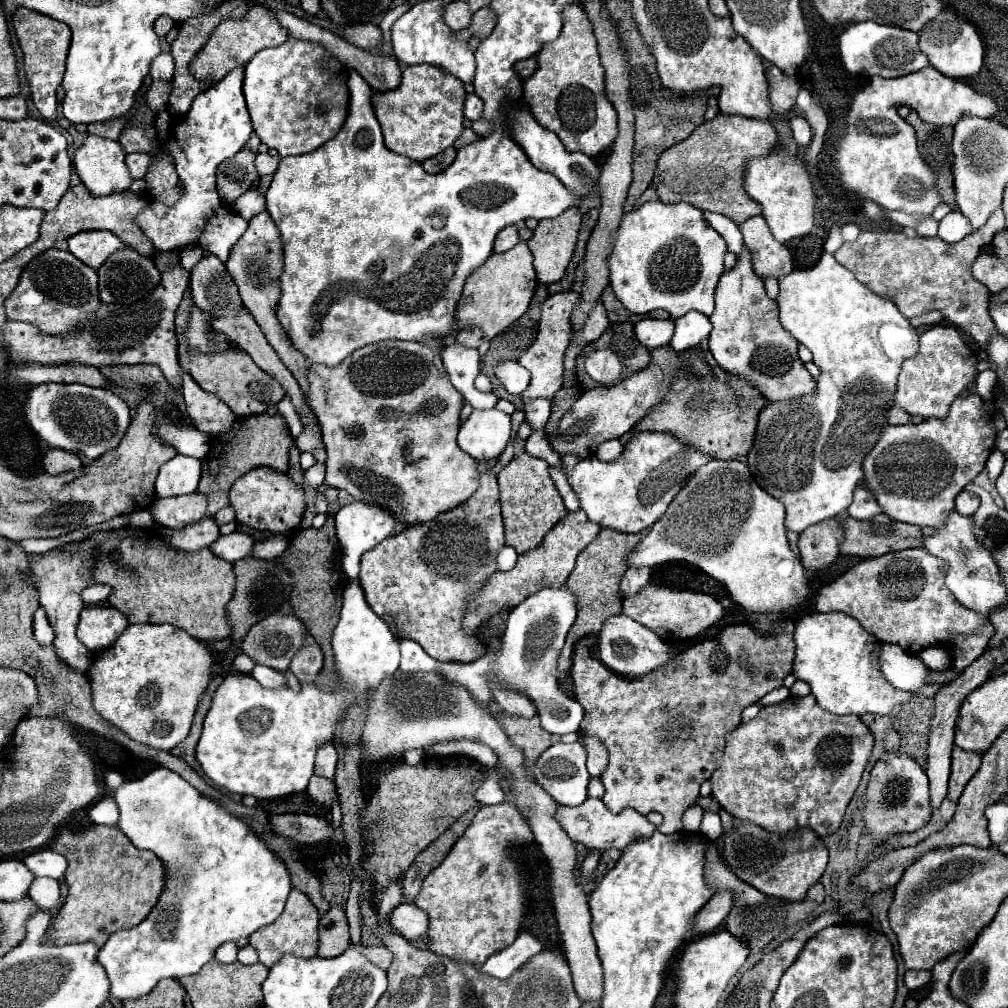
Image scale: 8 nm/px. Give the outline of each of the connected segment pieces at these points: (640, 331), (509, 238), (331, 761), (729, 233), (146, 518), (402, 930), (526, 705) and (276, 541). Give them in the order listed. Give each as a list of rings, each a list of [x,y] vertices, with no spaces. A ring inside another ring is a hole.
[[[642,319],[634,325],[634,333],[636,333],[636,339],[646,349],[662,347],[662,345],[668,345],[674,335],[674,321],[672,319],[666,319],[666,321]]]
[[[510,225],[508,229],[502,229],[502,231],[496,235],[494,253],[504,253],[504,251],[512,249],[516,243],[518,243],[518,227],[516,227],[516,225]]]
[[[328,741],[320,747],[318,755],[316,755],[316,767],[314,767],[314,775],[320,775],[320,777],[328,777],[332,779],[334,777],[334,769],[336,769],[336,749],[334,749],[334,743]]]
[[[704,213],[704,219],[722,235],[722,239],[726,241],[726,247],[730,253],[734,253],[736,257],[740,257],[742,249],[744,249],[744,243],[742,243],[742,233],[738,229],[738,225],[728,219],[726,215],[720,215],[720,213]]]
[[[136,511],[136,513],[130,515],[130,521],[128,523],[134,529],[142,529],[142,527],[152,527],[154,525],[154,519],[152,519],[152,515],[148,511]]]
[[[400,903],[396,909],[392,909],[388,923],[406,939],[418,939],[426,935],[426,913],[414,903]]]
[[[492,685],[492,691],[494,691],[494,701],[498,703],[498,707],[510,715],[518,715],[518,717],[524,717],[524,719],[530,719],[536,715],[536,709],[534,705],[520,693],[516,691],[508,691],[508,689],[500,689],[496,685]]]
[[[274,535],[274,537],[268,537],[268,539],[254,545],[252,547],[252,557],[270,561],[270,559],[276,559],[286,547],[288,547],[288,539],[282,537],[282,535]]]

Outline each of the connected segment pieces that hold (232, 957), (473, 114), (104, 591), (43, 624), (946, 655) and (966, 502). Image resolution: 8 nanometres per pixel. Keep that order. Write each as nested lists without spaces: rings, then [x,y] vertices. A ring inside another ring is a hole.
[[[224,943],[216,951],[216,959],[224,961],[224,963],[232,963],[232,961],[236,961],[236,953],[238,953],[238,945],[236,943]]]
[[[470,93],[470,95],[466,97],[466,105],[464,105],[464,115],[466,115],[466,119],[476,121],[476,119],[482,117],[482,113],[484,113],[484,101],[482,101],[476,93]]]
[[[90,585],[80,593],[80,597],[86,605],[96,605],[96,603],[104,603],[110,591],[112,589],[108,585]]]
[[[42,607],[34,615],[34,637],[40,645],[50,645],[54,641],[54,631],[52,631]]]
[[[944,645],[938,647],[928,647],[918,655],[932,671],[946,671],[950,665],[950,651]]]
[[[962,491],[962,493],[958,493],[958,497],[956,497],[956,511],[958,511],[960,515],[974,515],[976,509],[978,509],[978,503],[980,503],[978,495],[968,493],[968,491]]]

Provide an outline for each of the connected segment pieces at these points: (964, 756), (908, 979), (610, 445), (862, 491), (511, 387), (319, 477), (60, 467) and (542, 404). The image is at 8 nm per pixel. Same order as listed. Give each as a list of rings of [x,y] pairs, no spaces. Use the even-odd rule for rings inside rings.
[[[952,749],[952,771],[948,781],[948,799],[958,801],[966,783],[972,779],[972,775],[980,767],[980,755],[978,753],[964,753],[962,749]]]
[[[908,969],[906,975],[904,975],[904,983],[906,983],[908,989],[918,989],[918,987],[926,985],[930,979],[932,979],[930,971],[912,971],[912,969]]]
[[[620,439],[604,441],[604,443],[600,443],[600,447],[596,451],[596,459],[600,459],[600,461],[614,461],[614,459],[620,457],[622,449],[624,449],[624,443]]]
[[[856,487],[854,501],[848,507],[848,515],[854,519],[860,519],[860,521],[868,521],[880,513],[882,513],[882,509],[880,509],[878,501],[874,499],[874,495],[866,487]]]
[[[506,361],[496,367],[496,377],[504,381],[504,387],[512,395],[520,395],[528,387],[528,371],[524,371],[516,361]]]
[[[322,463],[312,465],[312,467],[306,471],[304,479],[306,479],[306,483],[310,483],[312,487],[318,487],[320,483],[324,483],[324,465],[322,465]]]
[[[48,449],[42,455],[42,467],[46,473],[50,475],[58,475],[64,471],[74,471],[82,465],[80,457],[72,451],[64,451],[64,449]]]
[[[536,399],[536,401],[532,401],[530,411],[526,413],[526,419],[532,427],[544,431],[548,415],[550,415],[550,401],[548,399]]]

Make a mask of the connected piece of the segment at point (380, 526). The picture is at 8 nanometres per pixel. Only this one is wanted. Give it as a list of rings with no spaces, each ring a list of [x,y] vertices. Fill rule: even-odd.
[[[352,501],[352,503],[342,505],[338,509],[338,513],[334,515],[334,521],[336,521],[336,535],[342,545],[342,569],[350,581],[358,581],[362,553],[374,549],[378,543],[382,543],[384,539],[394,535],[394,531],[400,525],[392,511],[388,511],[384,507],[380,509],[380,505],[370,505],[370,503],[362,503],[362,501]]]

